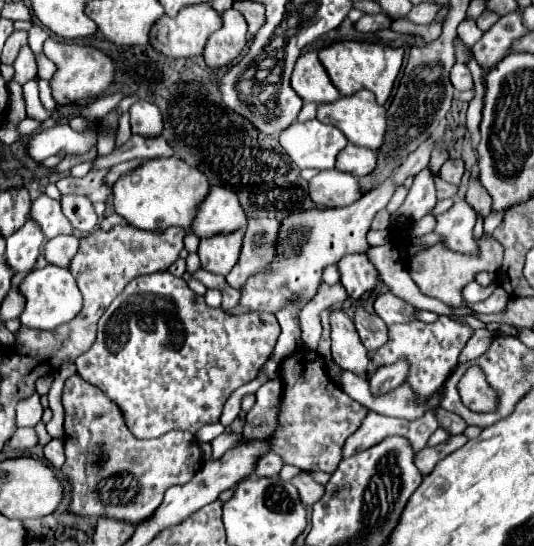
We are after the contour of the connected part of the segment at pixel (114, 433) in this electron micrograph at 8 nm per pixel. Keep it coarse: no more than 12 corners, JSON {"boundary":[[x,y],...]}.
{"boundary":[[66,380],[70,512],[138,524],[202,466],[192,434],[138,440]]}

